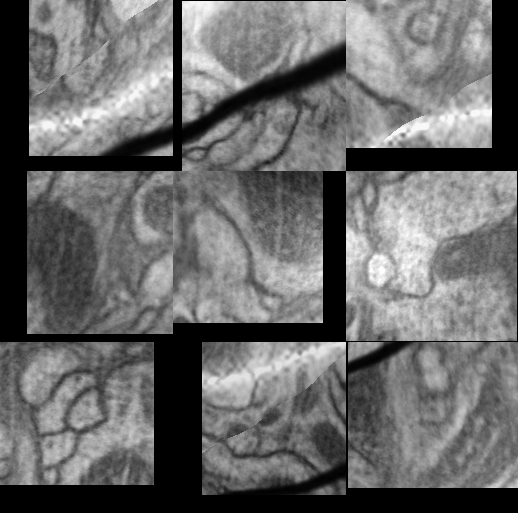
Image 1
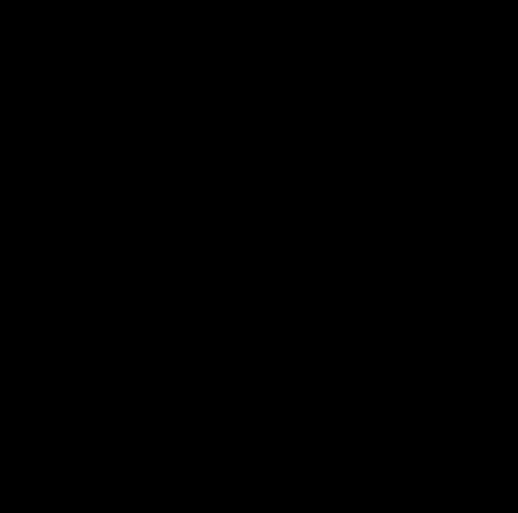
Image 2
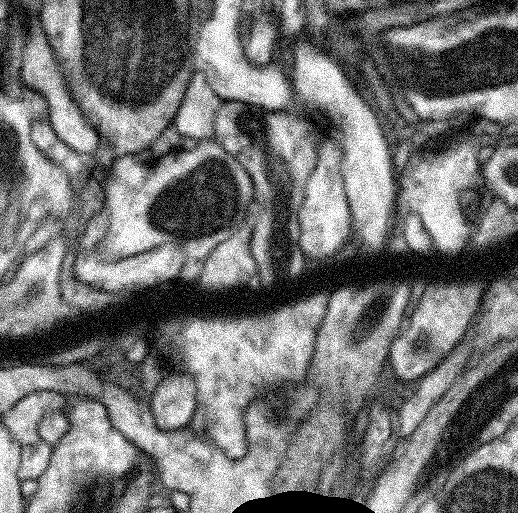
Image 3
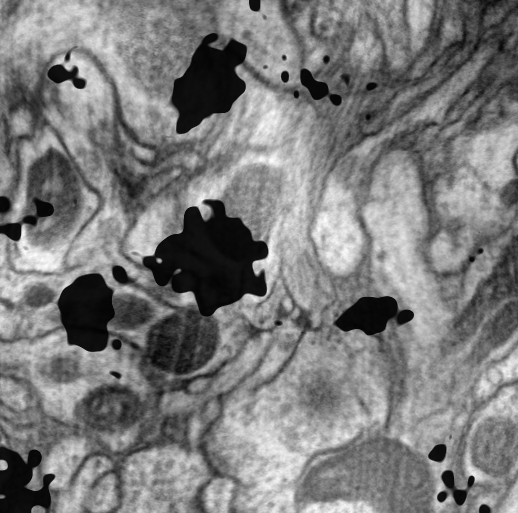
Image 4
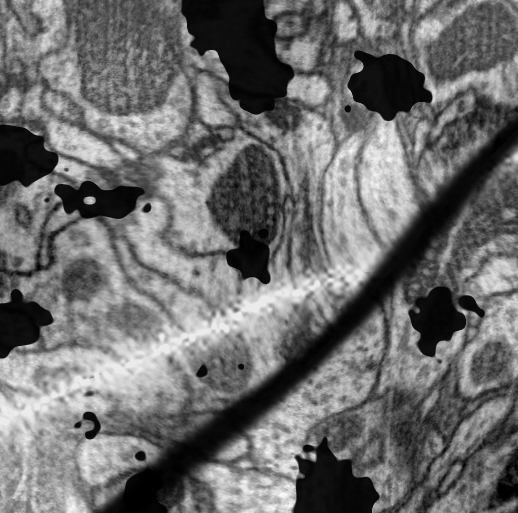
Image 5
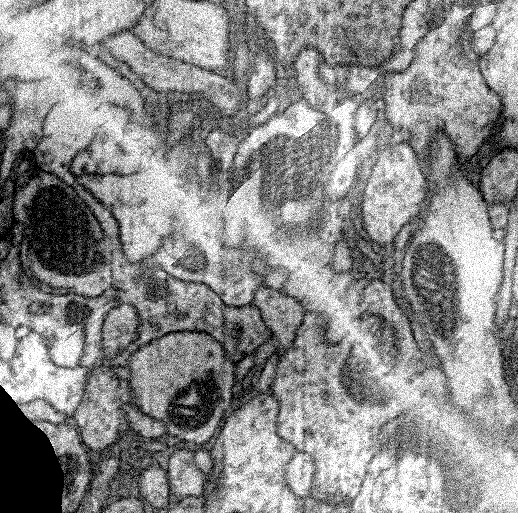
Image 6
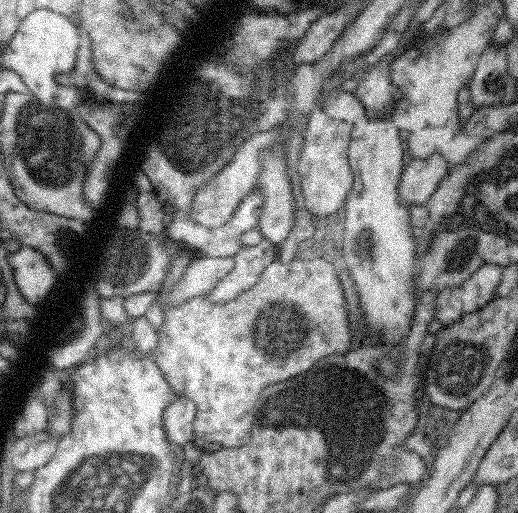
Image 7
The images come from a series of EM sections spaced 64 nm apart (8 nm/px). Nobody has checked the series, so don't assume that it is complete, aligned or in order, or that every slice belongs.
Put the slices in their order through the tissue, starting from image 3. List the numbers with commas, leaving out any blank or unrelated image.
3, 5, 1, 4, 7, 6

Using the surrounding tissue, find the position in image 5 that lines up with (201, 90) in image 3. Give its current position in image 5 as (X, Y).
(213, 84)

